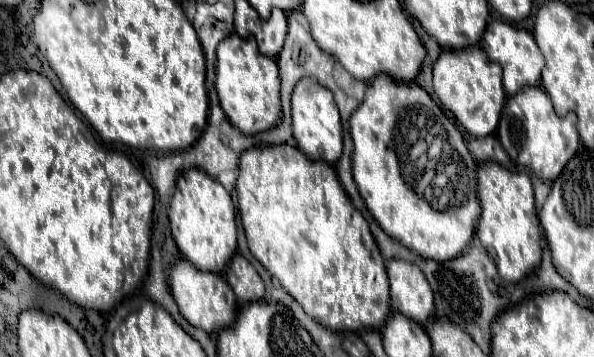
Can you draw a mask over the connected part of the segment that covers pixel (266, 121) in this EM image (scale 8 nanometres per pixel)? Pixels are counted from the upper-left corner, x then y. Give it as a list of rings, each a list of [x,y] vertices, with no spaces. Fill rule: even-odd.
[[[232,33],[218,45],[216,91],[230,123],[234,123],[246,135],[268,131],[280,119],[278,65],[274,59],[260,53],[254,37],[242,39]]]

